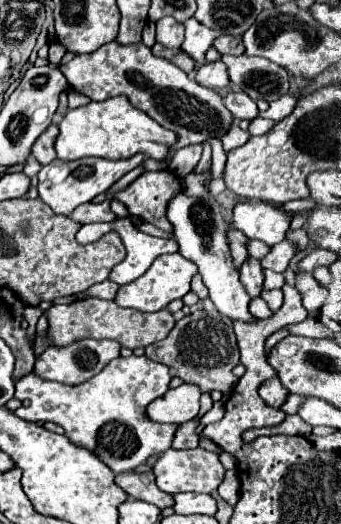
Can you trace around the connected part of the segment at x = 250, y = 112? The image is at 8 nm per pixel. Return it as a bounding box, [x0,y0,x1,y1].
[224,90,258,120]

